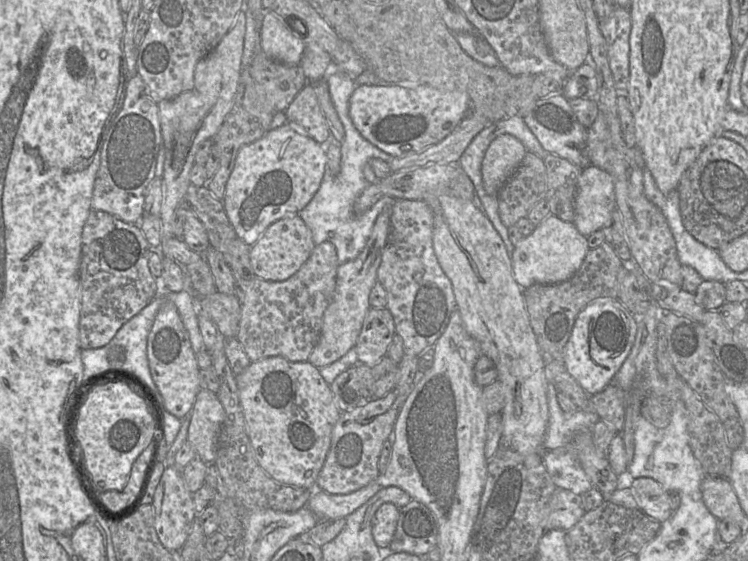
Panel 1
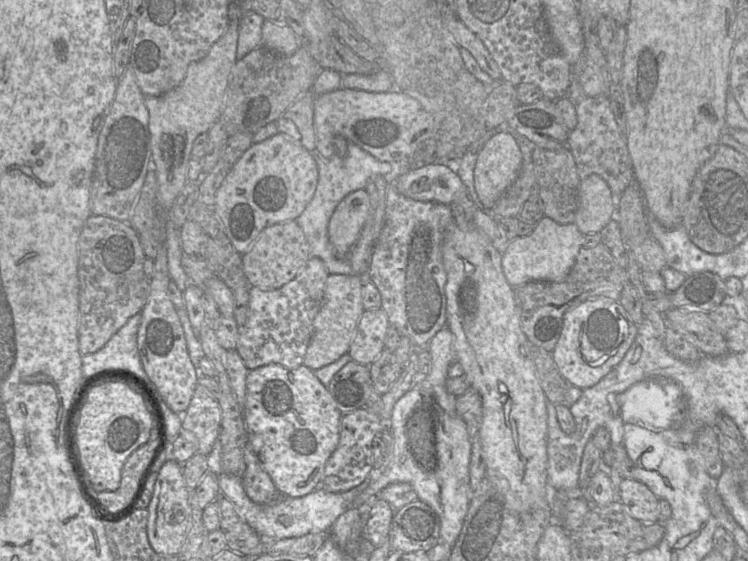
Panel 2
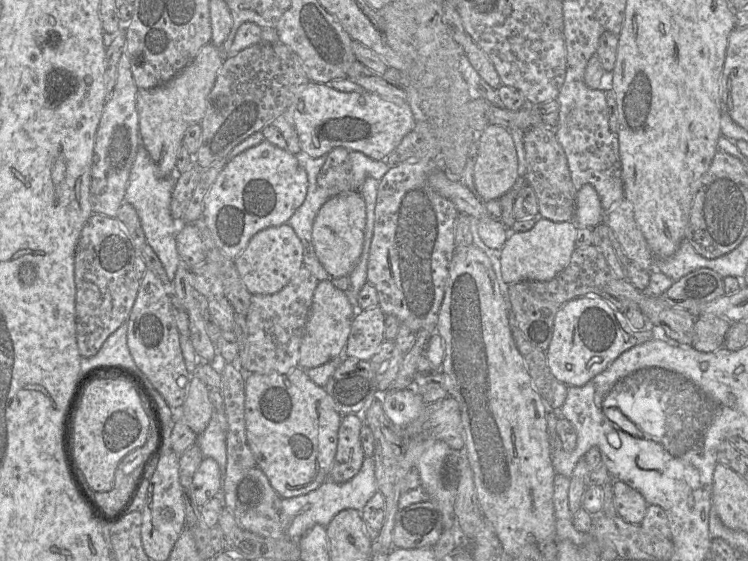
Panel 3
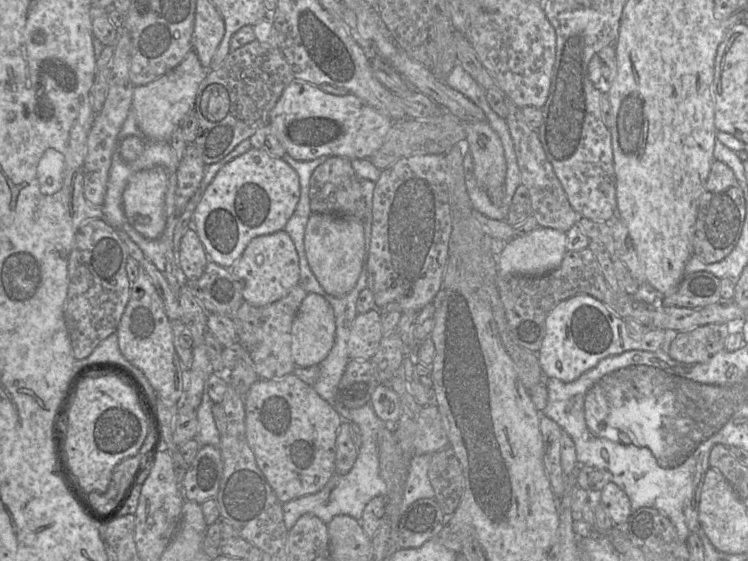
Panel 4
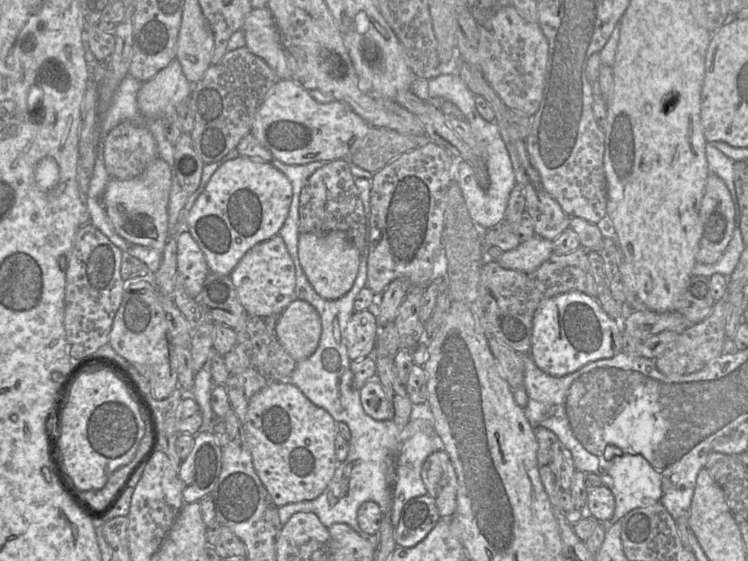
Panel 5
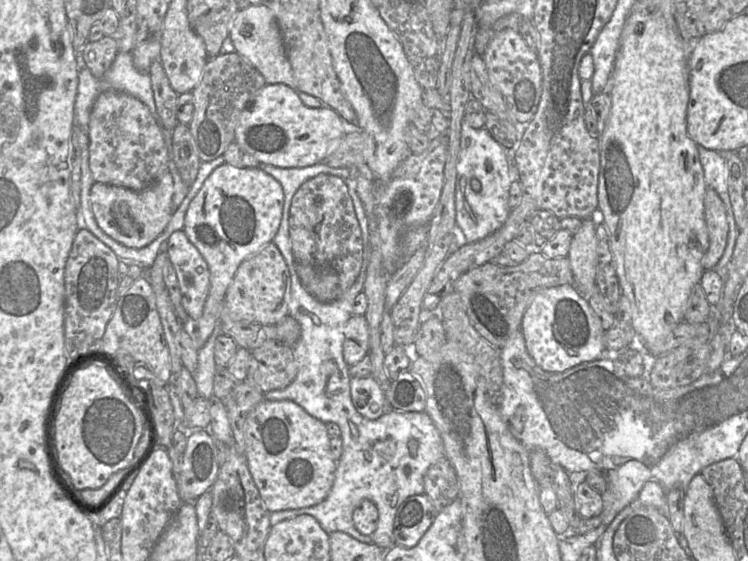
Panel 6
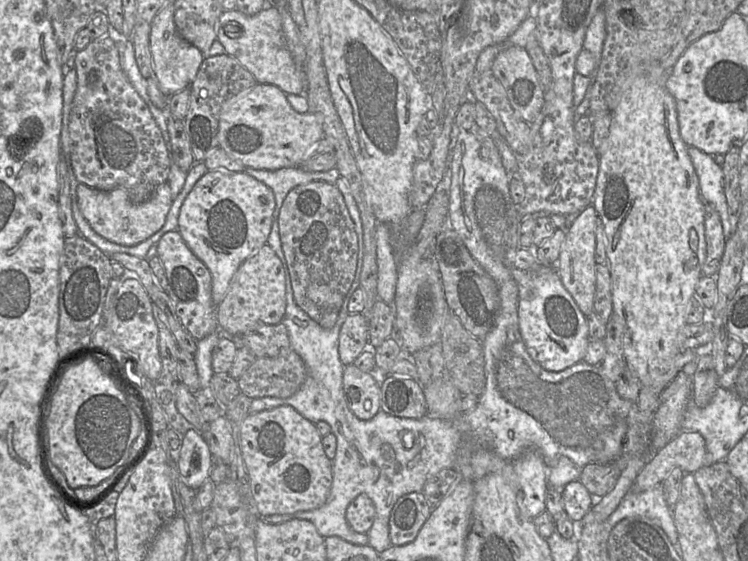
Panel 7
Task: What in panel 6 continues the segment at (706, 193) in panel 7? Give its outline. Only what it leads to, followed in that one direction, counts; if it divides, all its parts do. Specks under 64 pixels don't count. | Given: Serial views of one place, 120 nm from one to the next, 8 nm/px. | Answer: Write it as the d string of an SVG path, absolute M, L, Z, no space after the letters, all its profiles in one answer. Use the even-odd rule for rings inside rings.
M697 146L697 151L703 168L707 187L715 190L725 205L727 222L729 226L728 236L730 236L731 223L729 220L727 207L732 207L732 205L728 193L727 161L723 159L717 152L709 150L705 147Z

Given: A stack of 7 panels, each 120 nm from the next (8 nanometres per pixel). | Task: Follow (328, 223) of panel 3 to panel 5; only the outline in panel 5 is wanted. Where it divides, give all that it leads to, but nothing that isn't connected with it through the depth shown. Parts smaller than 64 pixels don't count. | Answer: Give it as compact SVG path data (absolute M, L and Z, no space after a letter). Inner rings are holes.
M333 230L324 234L300 233L298 257L313 289L327 300L337 300L350 291L361 262L360 251L346 233L340 230Z

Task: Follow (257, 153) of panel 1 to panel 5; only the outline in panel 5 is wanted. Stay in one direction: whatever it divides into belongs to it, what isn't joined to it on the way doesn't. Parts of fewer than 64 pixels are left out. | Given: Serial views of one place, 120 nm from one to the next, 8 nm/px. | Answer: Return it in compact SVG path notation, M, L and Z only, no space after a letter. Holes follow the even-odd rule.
M239 156L214 172L190 209L184 229L198 244L210 272L229 276L248 250L279 234L292 194L289 179L273 165L260 158Z

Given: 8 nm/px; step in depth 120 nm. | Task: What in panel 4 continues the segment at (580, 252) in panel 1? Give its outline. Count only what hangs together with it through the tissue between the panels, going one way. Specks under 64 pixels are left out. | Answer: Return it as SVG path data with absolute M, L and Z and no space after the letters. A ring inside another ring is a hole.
M537 226L523 236L510 239L497 259L499 275L522 275L539 277L557 269L567 252L566 233L552 228Z

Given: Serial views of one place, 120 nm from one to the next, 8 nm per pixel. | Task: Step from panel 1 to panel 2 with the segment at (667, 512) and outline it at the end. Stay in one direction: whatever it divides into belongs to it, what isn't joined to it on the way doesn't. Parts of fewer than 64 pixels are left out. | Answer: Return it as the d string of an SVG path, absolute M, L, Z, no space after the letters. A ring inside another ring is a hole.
M623 479L619 485L617 499L634 518L644 523L658 522L660 499L642 482Z

